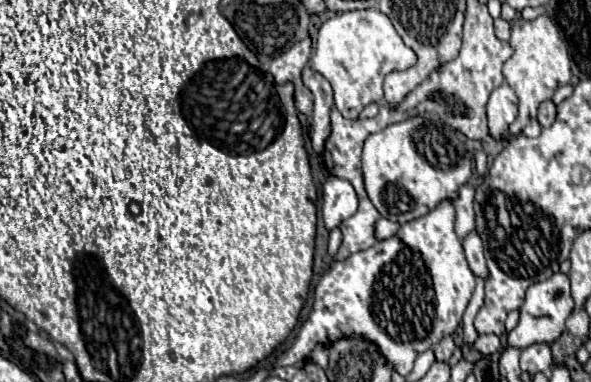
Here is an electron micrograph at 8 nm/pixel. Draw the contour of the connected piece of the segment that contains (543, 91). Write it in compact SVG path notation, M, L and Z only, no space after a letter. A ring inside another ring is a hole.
M538 16L534 20L524 20L516 18L512 22L512 36L510 36L510 46L514 48L512 58L504 64L504 78L506 82L514 88L518 100L520 100L520 114L508 130L504 139L511 135L518 135L528 124L528 118L536 116L538 104L544 100L550 100L554 90L560 84L568 84L572 77L570 53L562 34L558 32L556 24L550 20L550 16Z

